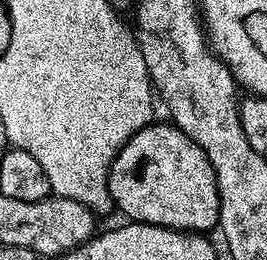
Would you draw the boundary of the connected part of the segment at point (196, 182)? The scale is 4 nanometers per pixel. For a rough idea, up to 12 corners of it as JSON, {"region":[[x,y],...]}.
{"region":[[151,122],[110,164],[130,222],[217,229],[212,162]]}

